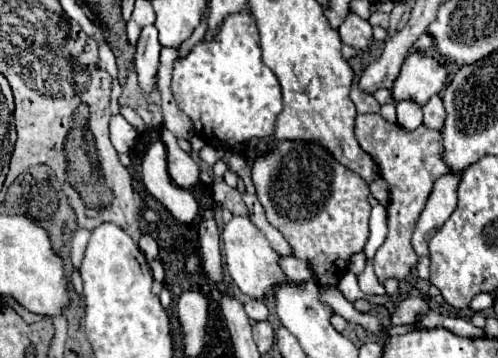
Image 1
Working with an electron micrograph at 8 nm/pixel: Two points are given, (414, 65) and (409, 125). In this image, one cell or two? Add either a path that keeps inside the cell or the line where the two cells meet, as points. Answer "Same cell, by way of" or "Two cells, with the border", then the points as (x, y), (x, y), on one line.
Two cells, with the border (395, 103), (398, 103), (398, 101), (410, 100), (422, 106)

